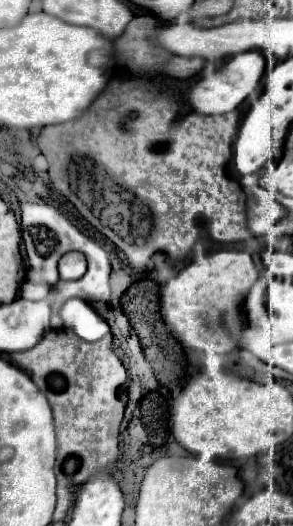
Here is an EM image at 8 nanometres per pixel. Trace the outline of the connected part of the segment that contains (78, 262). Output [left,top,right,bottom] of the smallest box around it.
[58,253,86,279]

